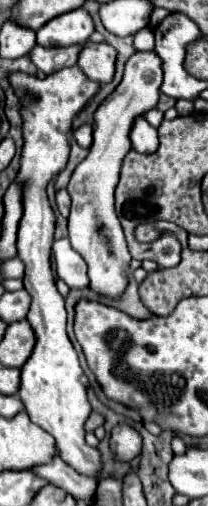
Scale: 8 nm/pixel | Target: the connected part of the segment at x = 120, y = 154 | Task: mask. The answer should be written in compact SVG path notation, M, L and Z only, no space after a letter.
M153 50L135 52L125 64L125 74L121 84L97 108L91 152L75 168L71 182L67 184L67 190L73 200L69 214L69 240L89 266L89 280L91 280L89 286L103 296L117 298L125 290L129 280L131 254L127 250L121 222L117 220L113 208L113 192L119 180L121 160L125 158L125 152L131 150L131 142L129 142L131 124L139 114L145 114L151 108L155 108L159 100L161 84L163 84L161 58Z

